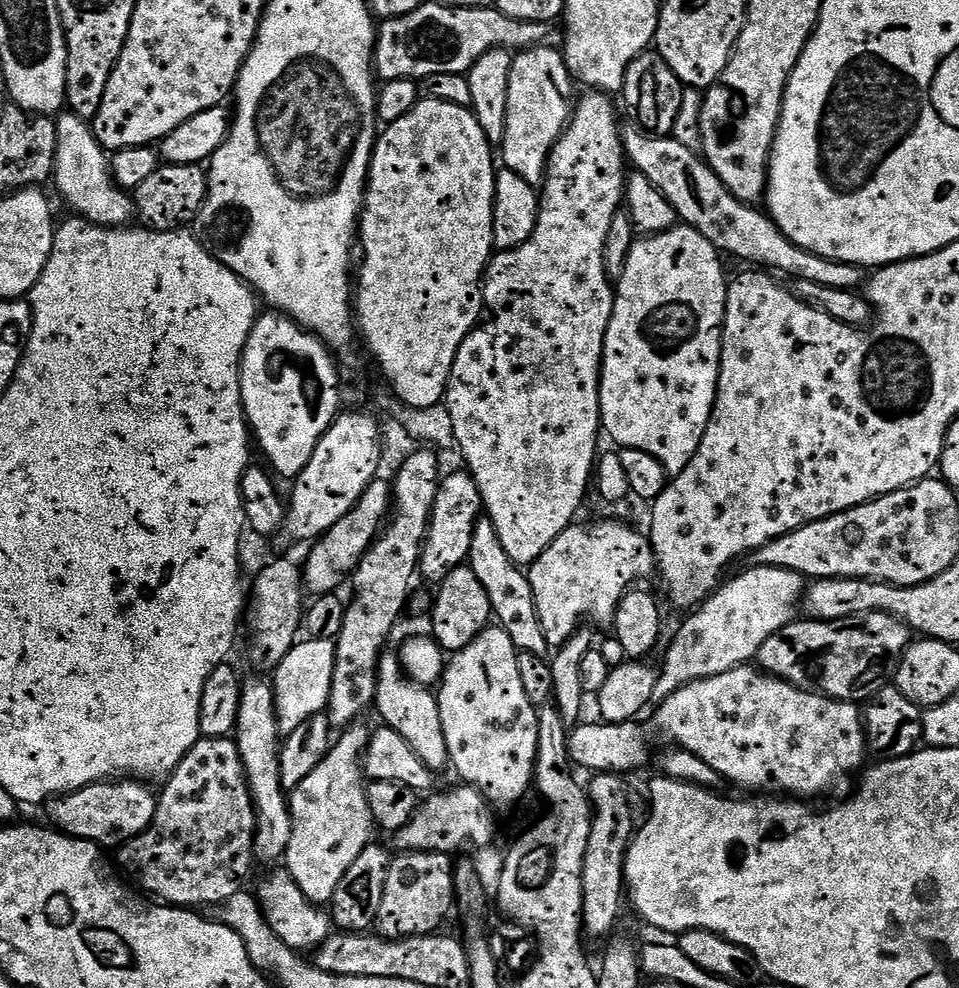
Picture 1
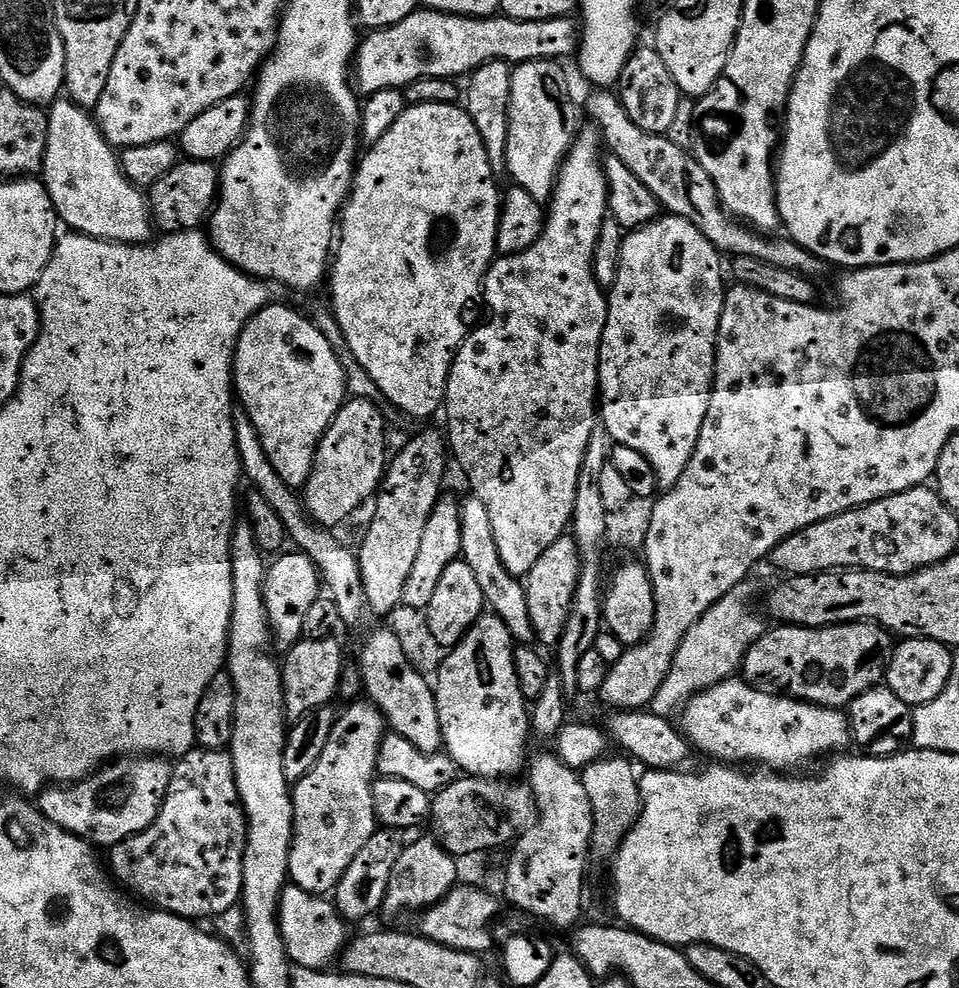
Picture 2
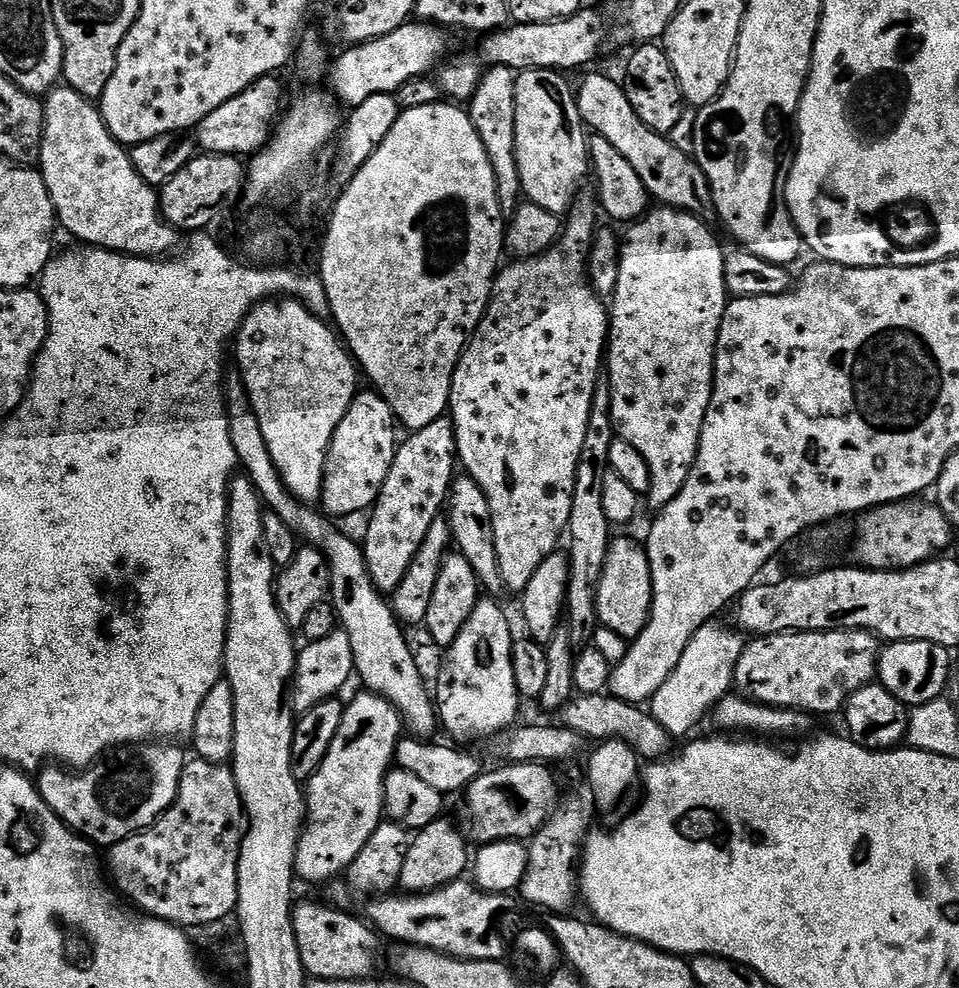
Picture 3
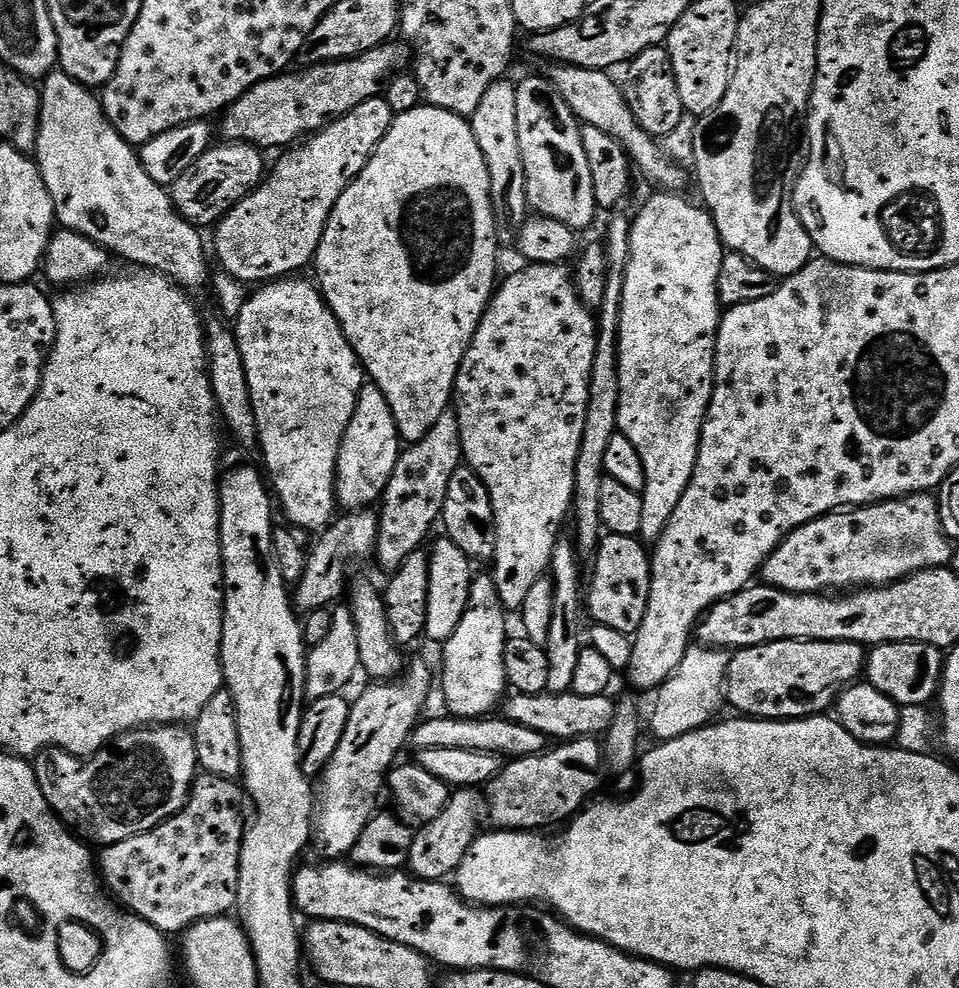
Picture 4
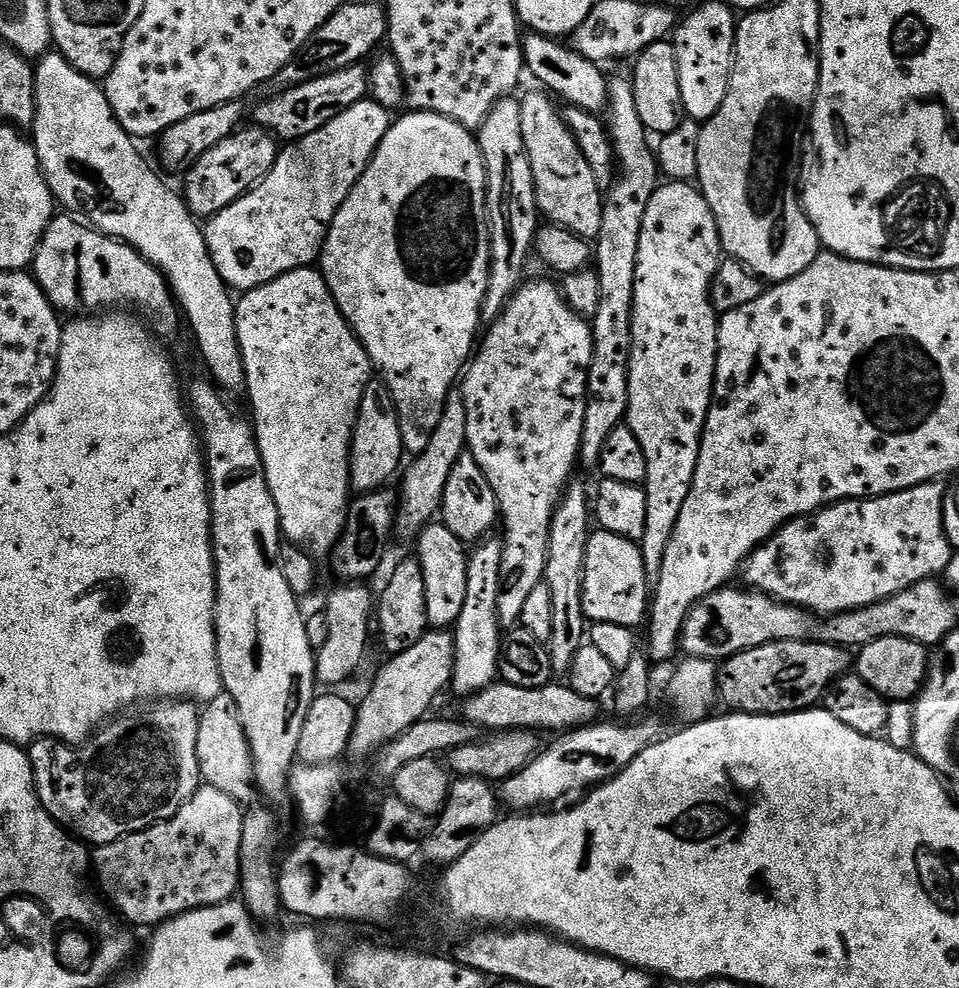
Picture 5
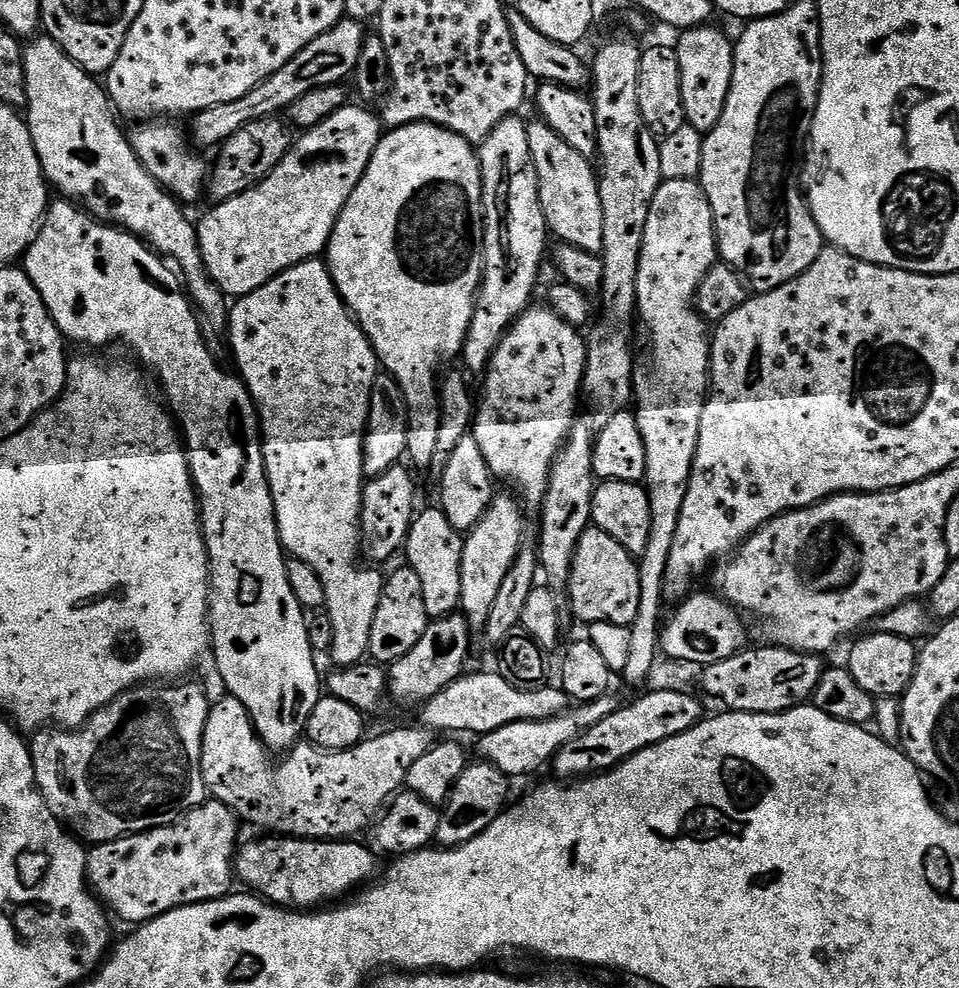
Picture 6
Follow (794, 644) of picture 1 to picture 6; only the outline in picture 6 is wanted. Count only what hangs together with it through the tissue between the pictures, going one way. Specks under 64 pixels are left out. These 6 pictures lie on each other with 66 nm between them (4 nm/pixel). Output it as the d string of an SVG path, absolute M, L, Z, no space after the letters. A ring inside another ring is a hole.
M767 646L734 653L722 662L703 669L705 697L721 700L725 709L734 712L788 712L807 705L822 678L826 664L819 655L796 652L793 648Z

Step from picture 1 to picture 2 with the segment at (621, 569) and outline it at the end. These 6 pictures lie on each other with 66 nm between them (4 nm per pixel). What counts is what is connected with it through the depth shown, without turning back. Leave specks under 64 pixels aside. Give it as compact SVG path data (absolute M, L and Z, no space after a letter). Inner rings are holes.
M565 534L534 562L526 579L523 581L526 590L526 606L530 606L530 622L536 631L539 643L559 645L564 635L564 627L574 602L576 587L580 581L580 549L576 547L571 535Z

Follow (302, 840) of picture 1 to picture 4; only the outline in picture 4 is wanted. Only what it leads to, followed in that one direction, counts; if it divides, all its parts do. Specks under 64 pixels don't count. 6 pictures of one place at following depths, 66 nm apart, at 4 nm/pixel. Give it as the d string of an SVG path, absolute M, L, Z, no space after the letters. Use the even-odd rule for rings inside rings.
M416 660L413 664L411 661L410 667L399 678L391 682L372 682L369 683L369 685L369 688L366 689L356 701L354 699L351 701L350 718L346 718L346 730L342 730L342 740L338 742L338 748L334 750L334 756L330 758L330 762L324 767L323 773L319 777L319 780L321 779L320 788L318 784L318 787L314 792L314 844L316 840L317 850L324 855L321 857L327 858L328 860L339 860L347 857L349 853L351 853L352 847L358 842L358 838L362 834L364 827L372 821L373 816L377 815L378 807L376 808L376 799L380 796L380 788L382 792L390 769L397 763L398 757L396 757L396 755L403 750L404 744L406 748L416 725L421 723L422 715L420 716L420 711L423 710L424 703L427 702L428 695L431 694L432 688L434 692L434 672L431 672L431 670L428 669L426 661Z

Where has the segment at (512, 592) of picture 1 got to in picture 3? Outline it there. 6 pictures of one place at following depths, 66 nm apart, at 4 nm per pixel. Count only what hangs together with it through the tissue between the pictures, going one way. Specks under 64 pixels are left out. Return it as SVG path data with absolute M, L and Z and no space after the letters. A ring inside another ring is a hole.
M460 474L453 479L450 495L446 501L446 519L452 531L452 542L455 551L459 555L464 556L466 562L470 562L470 566L474 570L477 580L480 581L481 589L488 594L496 594L492 592L503 593L505 586L502 582L502 574L498 566L498 554L494 546L494 526L492 525L492 515L490 514L490 502L486 498L486 494L482 494L480 487L472 481L471 476Z

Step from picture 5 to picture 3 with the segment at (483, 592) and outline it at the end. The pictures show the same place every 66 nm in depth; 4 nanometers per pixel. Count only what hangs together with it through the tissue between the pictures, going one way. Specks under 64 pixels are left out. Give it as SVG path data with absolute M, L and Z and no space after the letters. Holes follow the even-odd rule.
M481 598L476 601L470 618L466 618L466 626L458 634L452 644L447 645L444 661L440 664L440 673L434 684L434 703L439 723L446 731L460 740L480 740L483 736L495 737L506 728L517 723L516 715L520 712L522 697L514 682L514 666L512 665L512 646L514 635L508 625L508 616L495 604L495 599Z

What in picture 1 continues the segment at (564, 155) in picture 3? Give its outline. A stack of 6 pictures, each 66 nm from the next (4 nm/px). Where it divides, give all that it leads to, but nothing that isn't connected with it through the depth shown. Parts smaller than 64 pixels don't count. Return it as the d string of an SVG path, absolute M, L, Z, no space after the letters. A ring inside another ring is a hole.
M548 47L525 48L513 55L510 94L506 94L506 130L498 146L503 167L514 170L518 178L526 178L526 182L534 186L543 185L548 156L568 127L574 107L574 81L568 72L563 51L559 47Z

